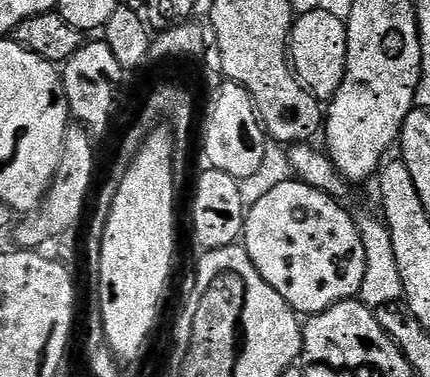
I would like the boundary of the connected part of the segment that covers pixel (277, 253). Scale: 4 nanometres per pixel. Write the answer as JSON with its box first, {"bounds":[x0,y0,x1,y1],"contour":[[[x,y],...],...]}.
{"bounds":[241,180,366,316],"contour":[[[290,180],[291,182],[279,182],[276,186],[271,186],[255,203],[250,203],[249,209],[246,211],[243,220],[243,237],[241,245],[249,252],[251,263],[257,268],[257,272],[261,272],[263,279],[277,291],[280,296],[294,308],[295,313],[300,316],[310,316],[312,314],[320,314],[325,312],[331,306],[336,306],[338,302],[352,301],[360,293],[362,281],[365,278],[366,254],[365,244],[362,243],[361,232],[358,230],[358,224],[353,214],[343,207],[342,201],[336,200],[330,194],[321,192],[317,188],[313,188],[309,184],[298,180]]]}

